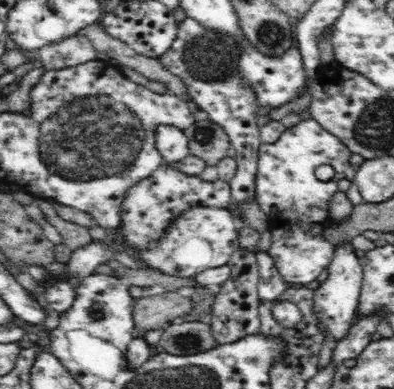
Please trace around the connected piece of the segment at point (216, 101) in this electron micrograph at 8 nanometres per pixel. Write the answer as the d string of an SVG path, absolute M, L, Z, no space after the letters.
M186 18L177 25L177 35L172 45L157 60L171 74L181 78L184 93L208 119L218 123L229 136L230 146L236 151L234 160L237 169L230 179L232 201L247 203L255 199L255 179L258 169L258 149L262 144L261 127L257 126L257 95L254 88L245 83L238 69L239 56L242 54L241 40L238 33L227 35L203 27L199 21Z

